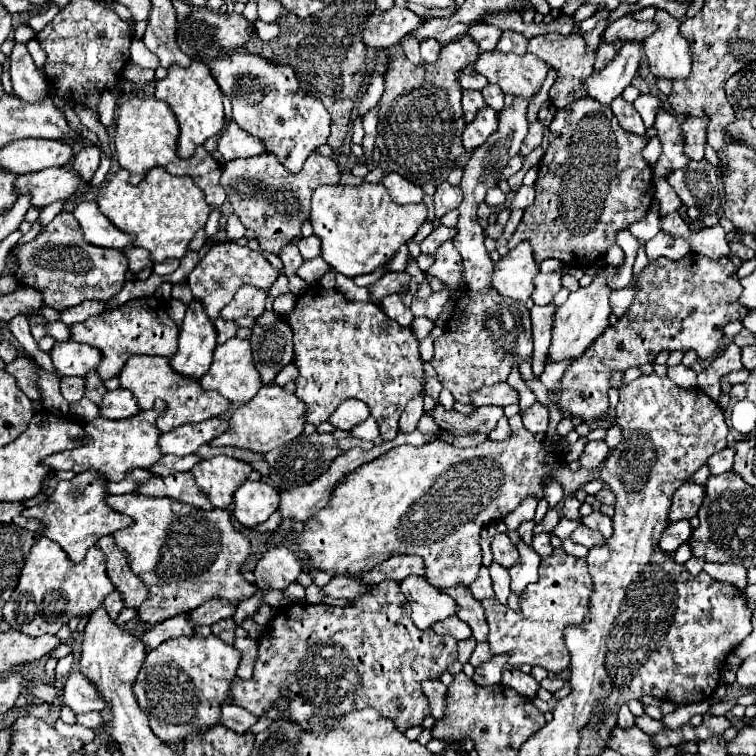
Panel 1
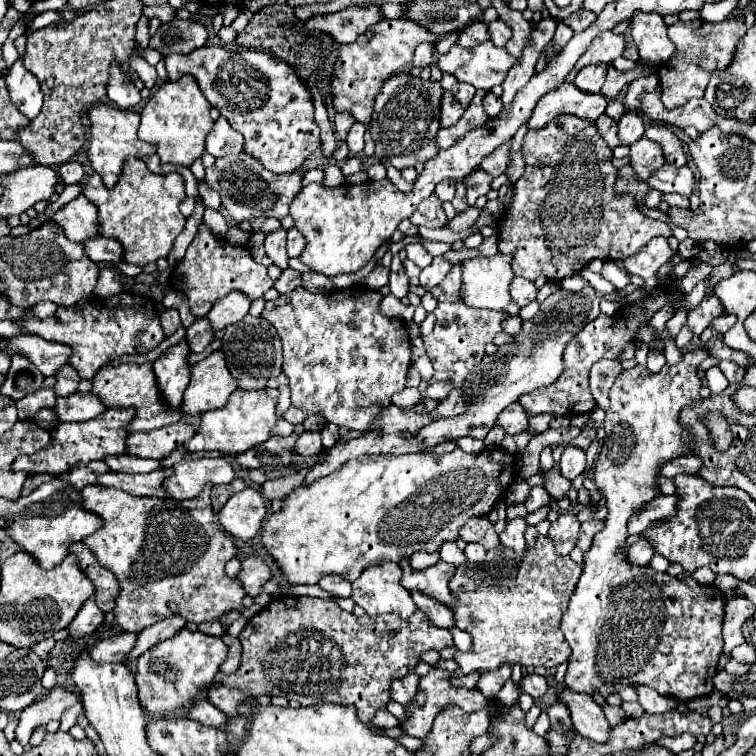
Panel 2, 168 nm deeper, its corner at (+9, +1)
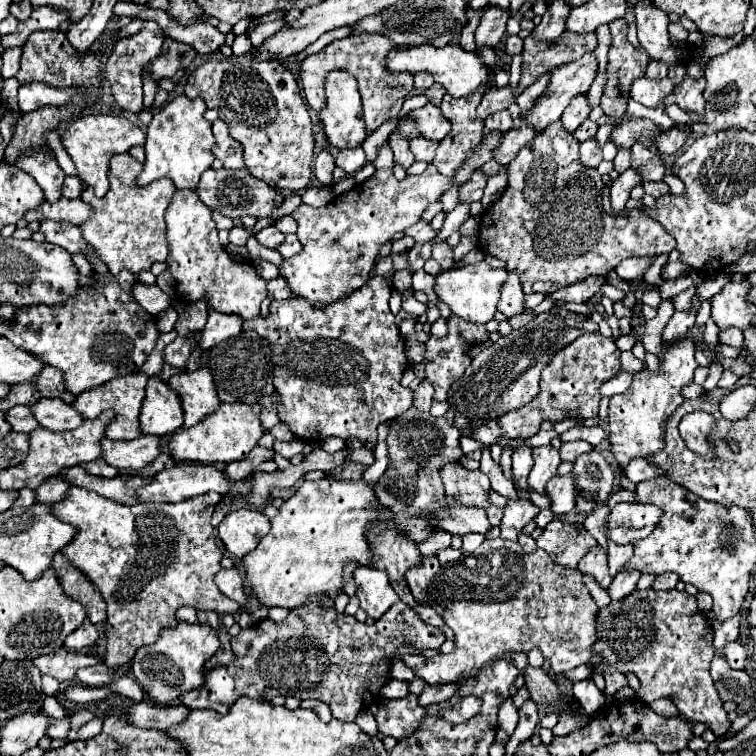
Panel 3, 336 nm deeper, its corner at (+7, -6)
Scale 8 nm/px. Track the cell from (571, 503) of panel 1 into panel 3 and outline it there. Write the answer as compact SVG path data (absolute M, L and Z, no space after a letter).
M550 445L534 447L534 467L528 475L528 485L540 495L546 495L546 483L556 475L558 465L560 455L556 449L552 449Z

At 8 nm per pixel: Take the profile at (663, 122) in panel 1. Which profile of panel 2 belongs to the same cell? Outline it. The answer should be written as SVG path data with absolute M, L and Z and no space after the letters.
M642 138L634 146L630 146L630 166L634 168L634 174L638 180L646 180L652 172L656 172L664 164L662 148L656 142L650 142Z

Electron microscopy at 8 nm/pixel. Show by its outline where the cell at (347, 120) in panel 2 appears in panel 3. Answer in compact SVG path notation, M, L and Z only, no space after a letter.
M332 71L326 79L326 97L328 97L328 105L320 113L320 121L324 123L324 131L326 131L328 141L338 149L362 145L362 141L366 139L368 133L366 133L366 127L364 127L364 119L362 119L362 103L360 103L356 79L350 73Z

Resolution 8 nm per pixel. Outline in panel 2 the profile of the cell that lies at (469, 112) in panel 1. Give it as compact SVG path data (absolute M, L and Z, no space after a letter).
M444 90L444 94L442 94L442 114L440 114L442 128L454 126L454 124L460 120L462 112L464 112L464 108L450 96L450 92Z

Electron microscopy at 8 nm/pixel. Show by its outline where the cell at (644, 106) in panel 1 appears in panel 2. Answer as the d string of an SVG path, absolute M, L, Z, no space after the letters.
M624 112L622 120L618 122L618 138L620 146L632 146L642 138L644 134L644 122L638 112Z

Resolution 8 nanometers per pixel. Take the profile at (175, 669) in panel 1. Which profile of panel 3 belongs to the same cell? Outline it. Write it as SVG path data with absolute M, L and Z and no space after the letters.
M178 623L178 627L166 629L160 635L160 641L140 647L136 651L132 659L132 673L140 687L146 689L146 695L152 703L172 705L180 699L182 693L204 685L204 663L218 651L218 647L218 635L210 625Z

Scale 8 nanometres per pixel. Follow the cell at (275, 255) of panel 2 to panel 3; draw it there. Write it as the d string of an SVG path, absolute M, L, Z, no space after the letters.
M274 225L262 229L262 231L256 233L254 237L256 237L264 247L270 247L270 249L278 249L280 243L284 243L284 233L280 233Z

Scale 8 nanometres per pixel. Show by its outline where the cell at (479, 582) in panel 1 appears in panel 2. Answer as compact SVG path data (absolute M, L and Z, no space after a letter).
M444 542L442 548L440 548L440 554L442 554L442 560L446 560L452 566L464 564L464 560L466 560L464 552L456 546L456 542Z

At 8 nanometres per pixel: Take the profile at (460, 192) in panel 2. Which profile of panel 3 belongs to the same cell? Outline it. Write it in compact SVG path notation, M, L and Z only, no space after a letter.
M452 187L444 197L440 197L442 205L444 205L444 211L452 211L456 205L458 205L458 187Z

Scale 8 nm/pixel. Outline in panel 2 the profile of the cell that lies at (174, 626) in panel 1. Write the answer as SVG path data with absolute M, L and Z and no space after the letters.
M122 632L108 640L100 640L88 648L88 656L96 662L124 662L136 644L136 634Z

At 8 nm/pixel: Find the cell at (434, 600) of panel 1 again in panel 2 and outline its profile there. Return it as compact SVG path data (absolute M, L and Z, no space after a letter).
M374 562L370 564L354 586L354 602L376 616L384 612L396 612L402 618L410 618L416 612L410 592L400 584L402 570L396 562Z

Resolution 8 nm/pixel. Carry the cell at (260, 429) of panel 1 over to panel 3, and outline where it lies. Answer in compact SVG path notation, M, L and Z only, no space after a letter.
M222 403L220 409L216 409L212 417L200 421L200 425L176 431L168 443L170 453L176 461L196 461L210 465L242 461L250 455L254 447L258 447L260 437L266 433L266 429L260 423L260 411L260 403Z

